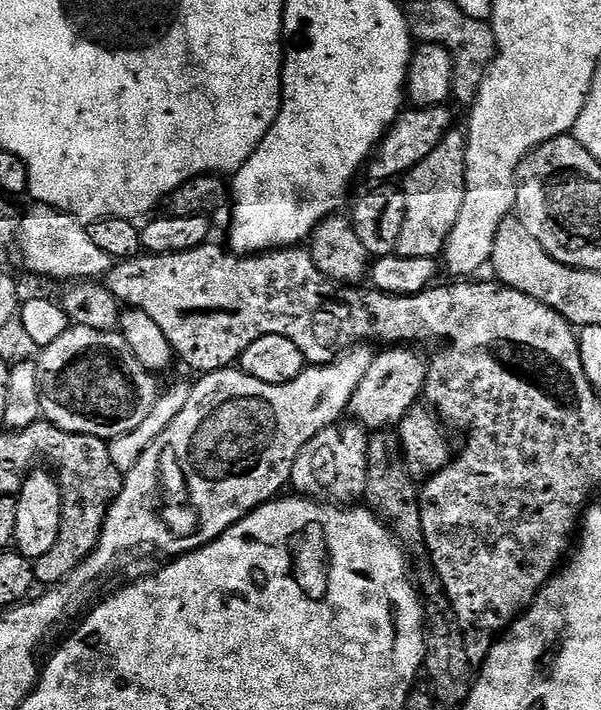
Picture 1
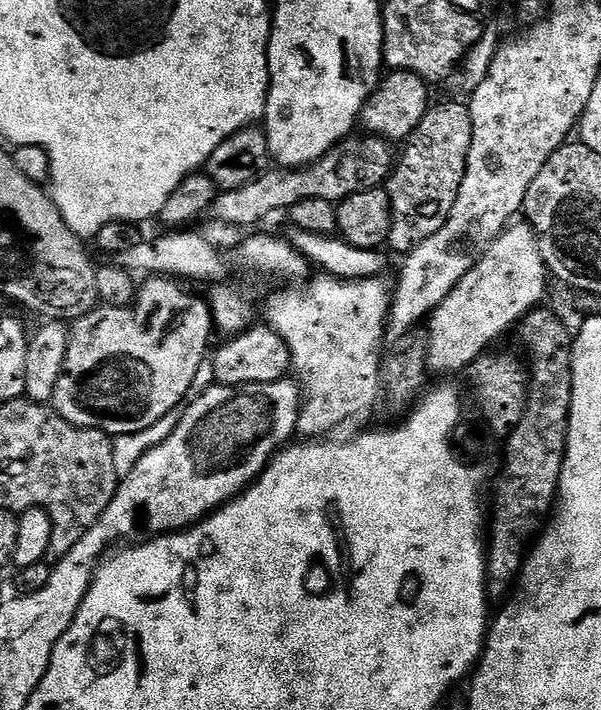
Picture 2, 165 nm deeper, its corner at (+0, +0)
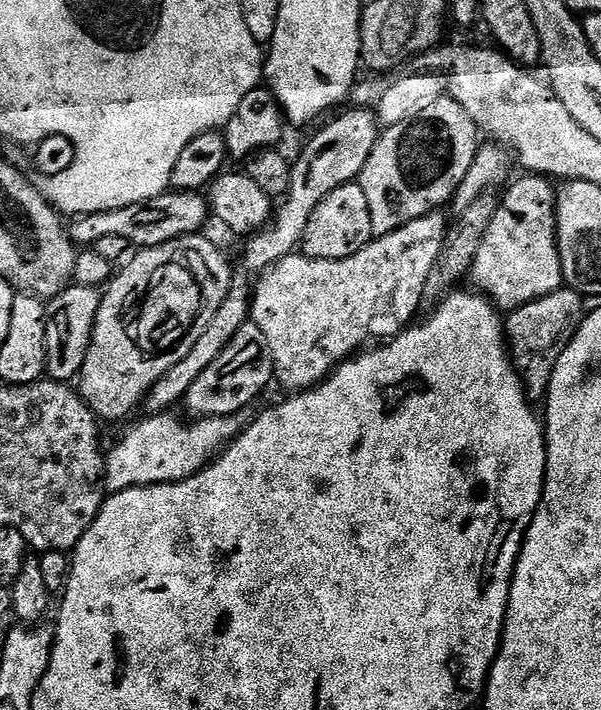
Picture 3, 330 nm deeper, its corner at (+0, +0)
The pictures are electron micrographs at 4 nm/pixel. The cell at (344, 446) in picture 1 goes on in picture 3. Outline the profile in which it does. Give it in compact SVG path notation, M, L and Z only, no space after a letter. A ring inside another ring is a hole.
M443 211L432 212L429 216L418 218L390 234L375 237L362 250L358 250L358 254L350 254L350 258L315 260L303 254L293 254L282 258L277 264L273 264L271 268L265 268L263 272L259 273L257 280L260 281L257 282L256 288L254 284L250 292L252 301L250 320L251 323L258 326L258 330L262 330L266 342L270 346L272 375L277 385L280 383L282 387L289 388L287 391L292 394L306 392L309 388L314 388L317 384L322 383L339 364L343 364L345 360L357 355L365 346L371 345L373 342L391 340L392 337L404 331L417 319L416 311L421 311L422 308L422 286L426 286L426 278L430 278L430 270L434 267L434 258L438 258L438 253L442 250L442 242L448 233L449 221L447 219L444 220L444 215Z

